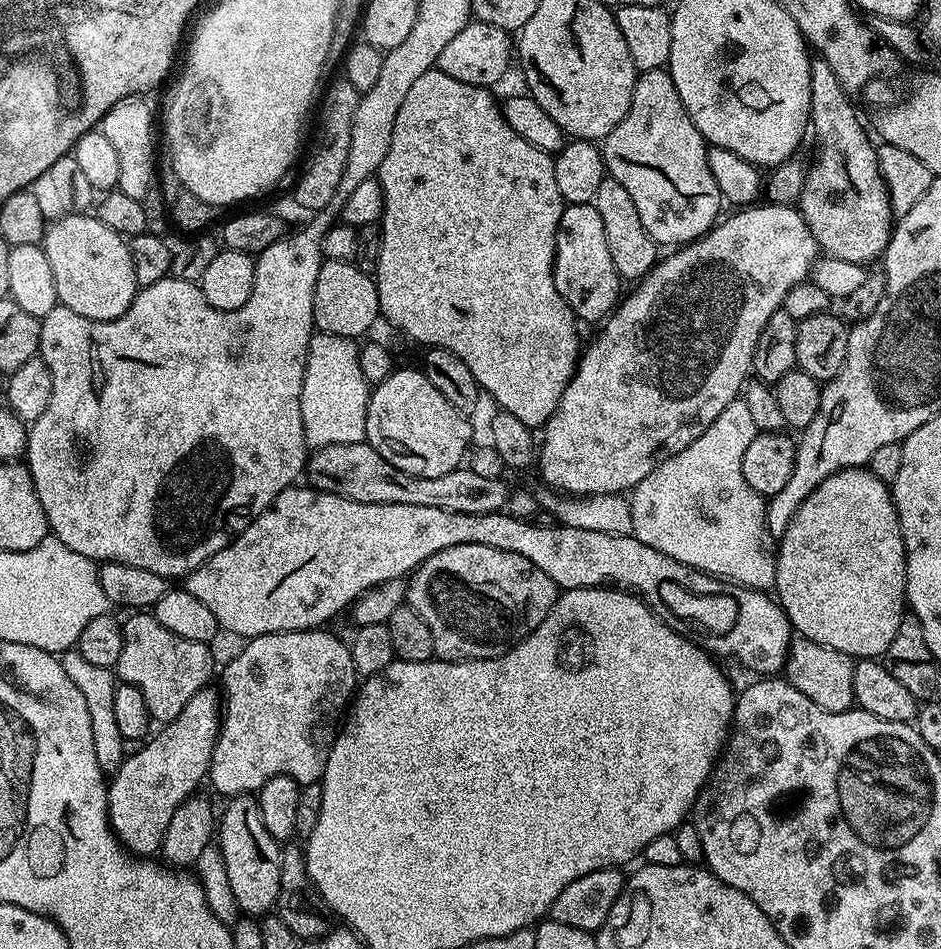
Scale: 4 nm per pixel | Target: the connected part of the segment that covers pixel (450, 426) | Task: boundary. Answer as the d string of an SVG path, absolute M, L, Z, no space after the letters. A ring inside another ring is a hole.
M397 367L382 383L371 389L368 398L368 413L366 414L366 441L398 471L422 478L438 478L450 474L456 469L456 460L464 460L465 417L454 406L445 404L446 398L434 390L434 386L423 379L418 370Z

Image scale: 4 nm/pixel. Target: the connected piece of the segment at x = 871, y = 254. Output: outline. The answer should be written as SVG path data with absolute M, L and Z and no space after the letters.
M822 58L811 61L808 69L808 90L810 93L810 124L816 127L816 136L820 139L820 153L816 156L816 169L811 169L804 191L798 199L800 213L810 226L816 243L829 257L844 259L846 262L863 266L871 260L879 261L883 257L888 239L892 236L892 209L888 202L888 192L878 170L878 158L874 144L868 141L856 112L852 109L849 93L840 87L834 70Z

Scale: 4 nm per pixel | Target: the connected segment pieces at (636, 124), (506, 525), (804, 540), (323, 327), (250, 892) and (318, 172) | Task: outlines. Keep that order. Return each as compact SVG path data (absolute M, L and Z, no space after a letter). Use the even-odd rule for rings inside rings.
M664 68L639 73L634 86L634 98L630 102L630 110L626 114L626 118L622 118L622 122L618 122L618 126L614 126L611 134L604 137L602 151L607 175L613 180L622 182L622 186L626 186L626 191L630 193L630 198L634 201L635 208L638 209L638 218L642 218L642 226L646 226L646 234L650 234L650 238L654 238L657 245L676 244L672 246L685 246L691 244L692 241L699 239L717 223L718 217L716 215L720 212L722 197L718 190L718 182L714 182L714 174L710 174L708 150L709 145L706 143L704 135L694 126L694 122L686 114L686 106L682 106L682 102L678 98L678 90L674 86L671 74Z
M499 512L491 515L493 532L486 536L492 548L518 553L535 568L542 570L559 589L568 591L612 585L637 593L653 591L662 582L676 582L678 586L702 595L719 593L722 585L717 577L708 575L689 565L679 564L656 549L637 540L634 535L610 535L594 530L572 528L564 525L534 526L535 523L518 521ZM512 533L521 536L512 536Z
M867 467L847 468L841 472L834 473L826 478L818 487L809 494L798 506L793 514L791 522L786 526L783 536L779 537L780 549L774 552L776 564L775 595L778 603L788 616L788 621L793 629L803 639L813 640L822 646L830 646L842 654L853 658L880 658L885 650L894 642L894 636L898 634L898 626L906 615L906 597L904 594L904 539L900 529L900 516L896 513L896 503L892 500L889 485L883 484L876 475Z
M325 259L318 270L318 282L314 286L314 314L312 323L316 332L325 332L335 336L347 336L349 338L364 338L368 331L375 326L376 320L381 319L380 303L378 302L378 290L375 279L368 276L360 268L355 268L355 263L347 260Z
M245 794L229 799L224 817L218 820L218 847L226 862L226 878L230 878L230 890L238 898L241 913L248 918L264 918L277 907L276 899L282 896L279 864L281 845L262 826L262 814L256 796Z
M337 79L337 84L328 88L324 96L324 104L319 109L324 115L324 140L320 140L320 152L310 152L308 165L296 184L296 204L300 208L309 208L309 213L316 214L327 209L338 190L338 182L342 182L342 170L346 170L346 156L350 154L350 130L354 110L358 106L361 93L346 79Z

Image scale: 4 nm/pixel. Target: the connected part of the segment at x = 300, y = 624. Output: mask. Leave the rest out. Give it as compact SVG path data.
M293 486L282 490L282 494L278 494L278 498L274 498L271 506L262 514L258 514L258 518L254 518L254 522L250 522L250 526L246 526L246 530L237 534L225 548L218 550L218 554L214 554L205 564L194 569L189 576L183 577L183 588L190 594L194 594L194 598L198 598L198 602L203 602L212 611L217 625L223 631L225 628L226 631L233 632L236 636L251 638L275 632L306 632L319 629L321 626L327 625L324 624L327 620L334 619L348 603L347 608L359 600L363 594L368 593L379 584L386 583L388 579L407 577L419 565L420 561L430 558L435 552L441 552L458 544L480 544L484 540L483 536L477 534L475 528L484 522L481 515L444 511L430 506L367 504L366 502L344 499L334 493L320 492L311 486L300 487Z

